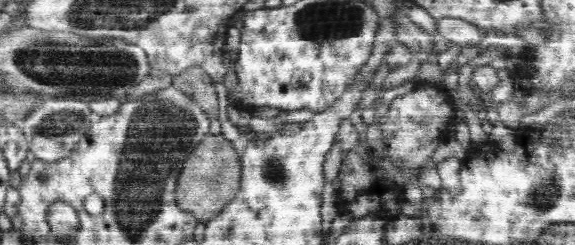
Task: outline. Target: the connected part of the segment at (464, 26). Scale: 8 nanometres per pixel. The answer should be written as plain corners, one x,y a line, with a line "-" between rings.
444,17
436,20
436,25
440,36
461,47
479,45
486,34
476,25
460,18

